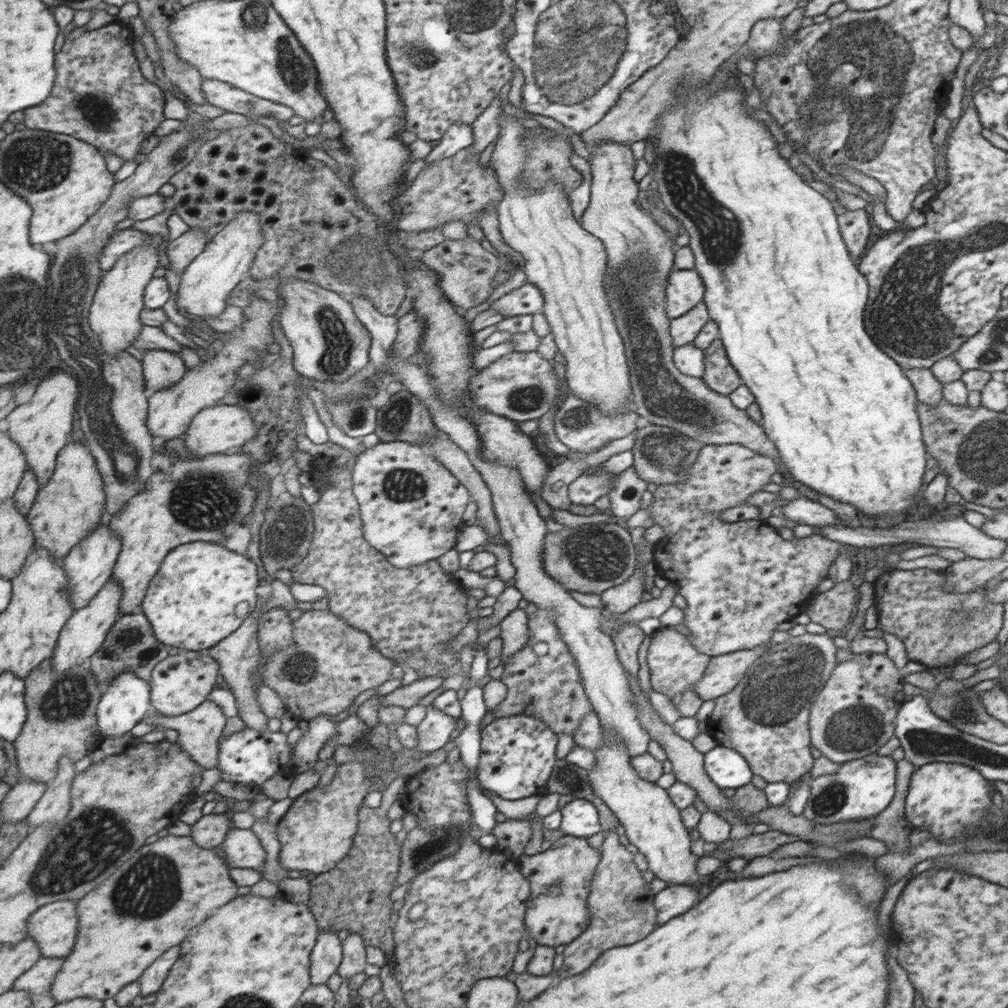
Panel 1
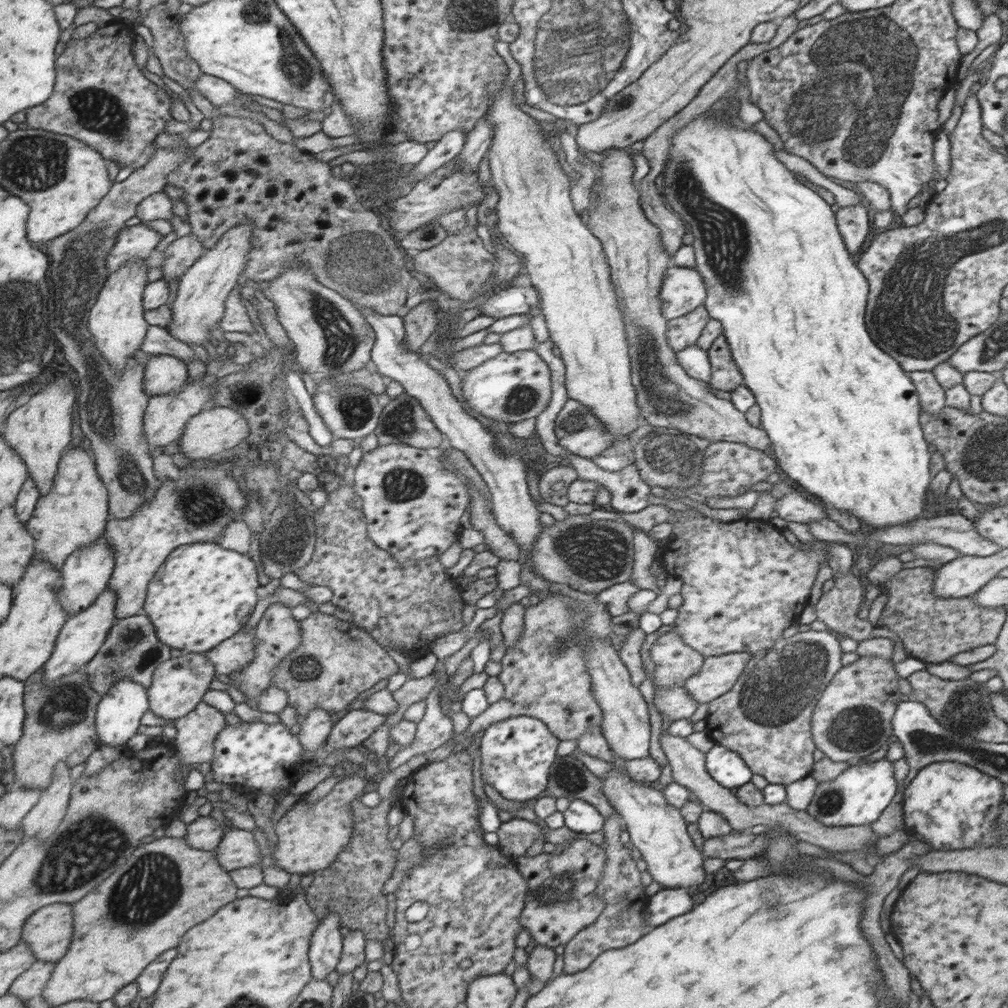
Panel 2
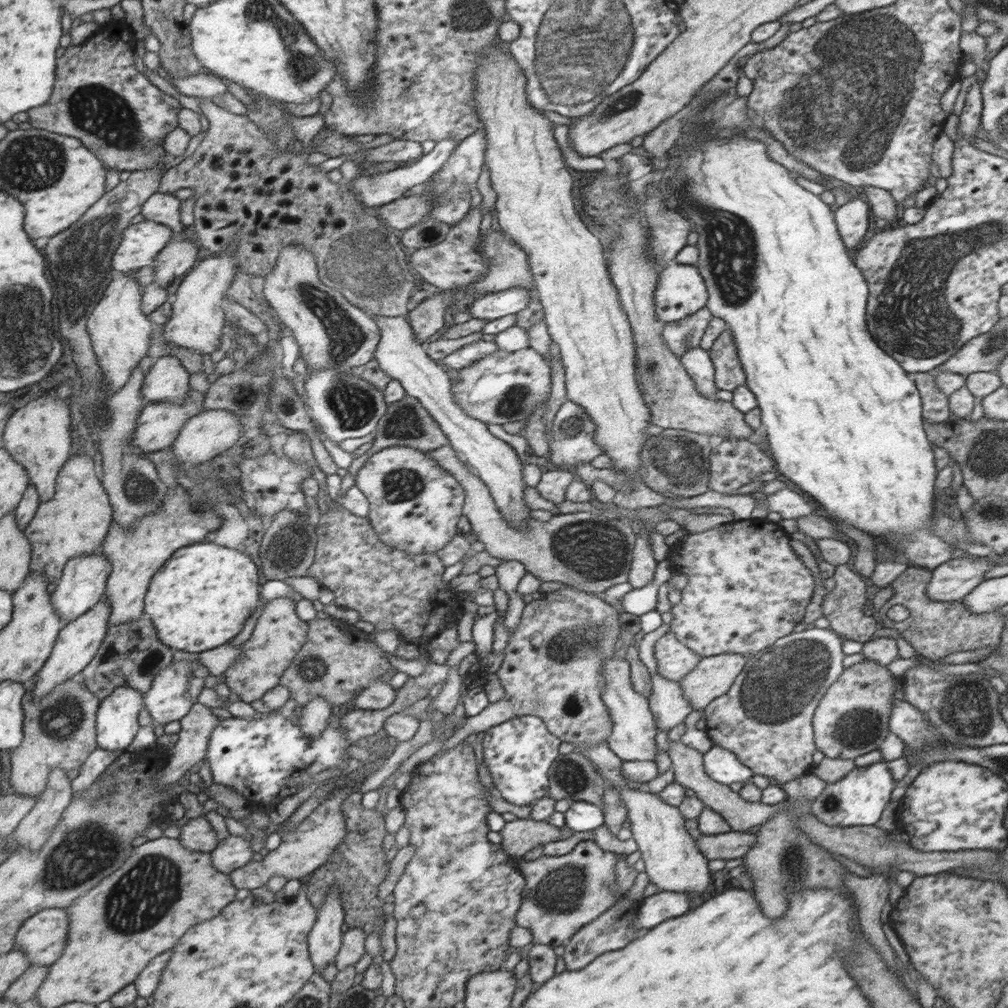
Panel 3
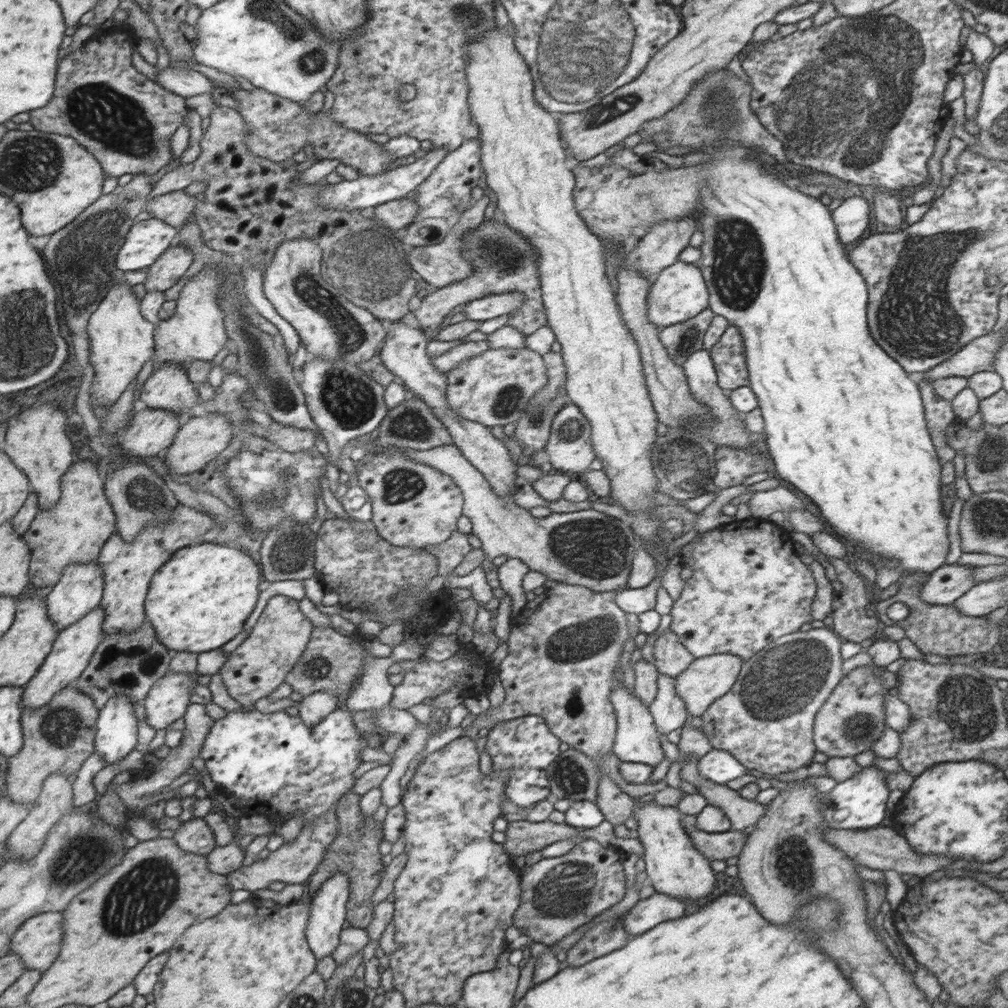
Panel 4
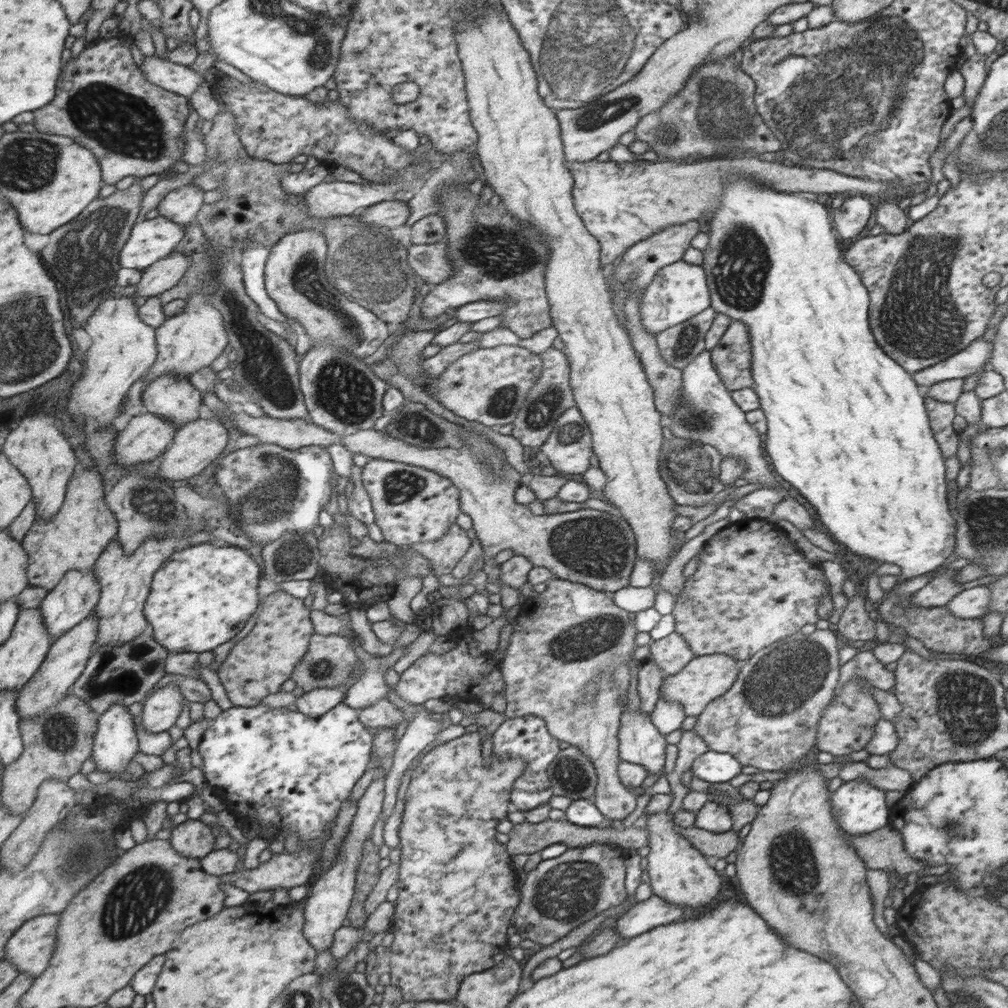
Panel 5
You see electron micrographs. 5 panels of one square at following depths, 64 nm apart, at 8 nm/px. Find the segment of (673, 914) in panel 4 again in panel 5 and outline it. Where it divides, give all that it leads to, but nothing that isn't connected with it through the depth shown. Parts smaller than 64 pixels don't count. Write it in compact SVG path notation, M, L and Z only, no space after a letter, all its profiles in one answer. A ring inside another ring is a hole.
M651 895L642 901L636 901L620 917L616 919L613 933L625 940L647 933L648 930L675 922L681 916L679 905Z

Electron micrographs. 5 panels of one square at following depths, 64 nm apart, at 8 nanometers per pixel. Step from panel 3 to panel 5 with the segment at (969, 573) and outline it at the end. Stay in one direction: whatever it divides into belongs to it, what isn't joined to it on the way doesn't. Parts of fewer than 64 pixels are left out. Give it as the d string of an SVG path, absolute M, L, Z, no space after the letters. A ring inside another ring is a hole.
M950 569L942 570L933 576L921 590L917 590L911 597L913 608L915 607L943 607L953 597L962 592L961 585L955 582L955 575L958 571Z

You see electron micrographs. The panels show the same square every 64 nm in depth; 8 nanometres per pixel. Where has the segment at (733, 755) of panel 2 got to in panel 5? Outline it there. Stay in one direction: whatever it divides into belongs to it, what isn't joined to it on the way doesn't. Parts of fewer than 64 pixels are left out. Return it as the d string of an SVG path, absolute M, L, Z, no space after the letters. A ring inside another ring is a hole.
M707 751L695 758L690 766L693 779L705 782L727 782L741 772L737 758L721 751Z

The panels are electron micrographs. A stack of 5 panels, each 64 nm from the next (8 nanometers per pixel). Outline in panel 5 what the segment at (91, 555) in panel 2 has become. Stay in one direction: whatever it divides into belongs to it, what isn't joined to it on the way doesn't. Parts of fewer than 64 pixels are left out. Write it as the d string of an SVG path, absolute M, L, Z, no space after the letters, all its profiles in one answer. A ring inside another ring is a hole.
M93 568L93 572L71 570L52 591L47 592L40 605L44 622L52 636L51 640L55 642L60 636L74 629L93 614L96 606L100 604L100 599L101 586L99 578L95 574L95 568Z

